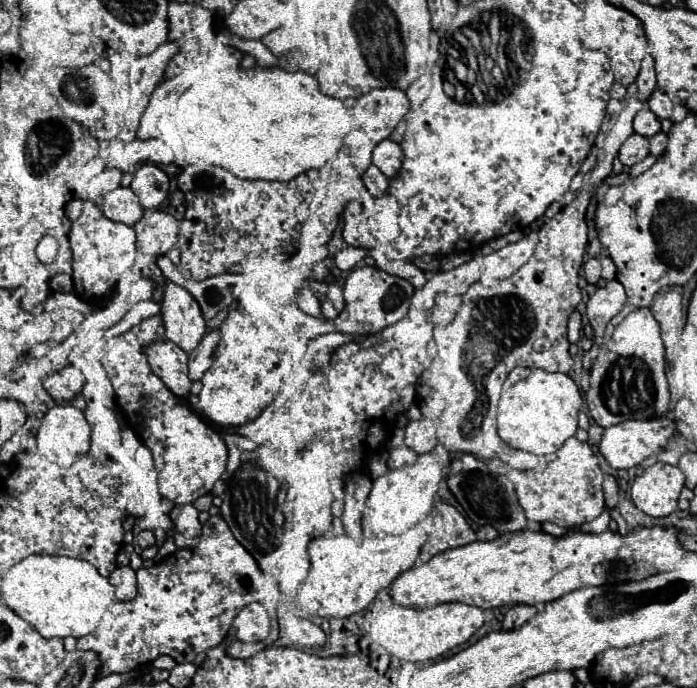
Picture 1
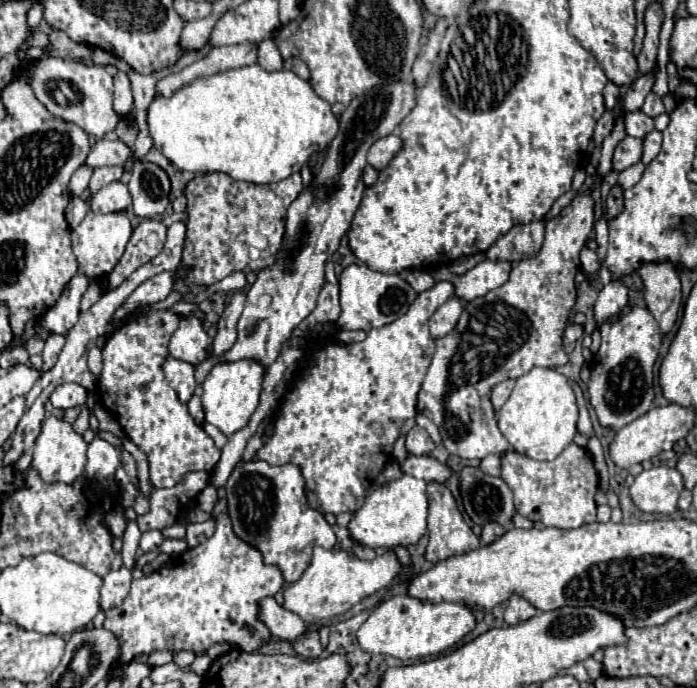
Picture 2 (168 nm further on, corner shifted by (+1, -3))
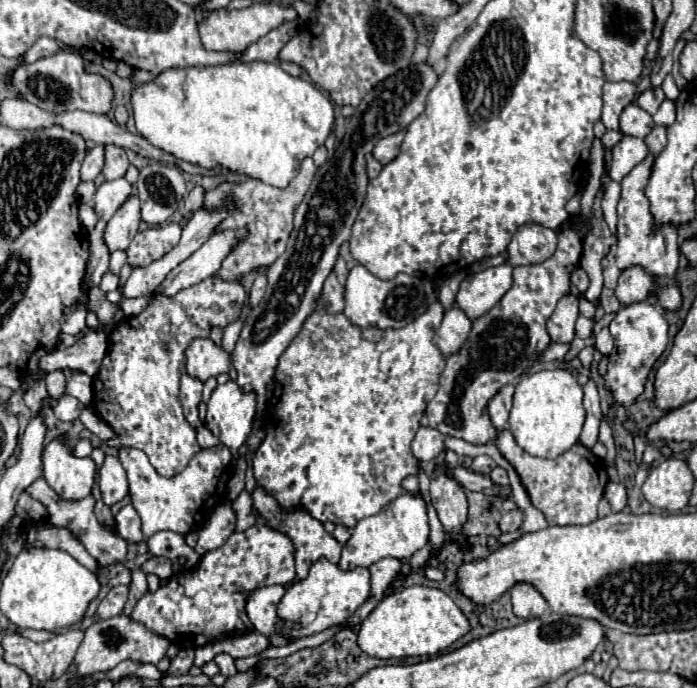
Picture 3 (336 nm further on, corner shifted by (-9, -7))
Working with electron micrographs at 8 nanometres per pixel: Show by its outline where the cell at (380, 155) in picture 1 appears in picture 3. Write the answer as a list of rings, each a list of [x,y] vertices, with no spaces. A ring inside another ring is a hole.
[[[398,131],[398,133],[394,133],[394,135],[388,135],[388,137],[380,139],[380,141],[374,145],[372,155],[374,155],[382,165],[390,163],[390,161],[398,155],[400,145],[402,145],[402,139],[404,139],[404,131]]]

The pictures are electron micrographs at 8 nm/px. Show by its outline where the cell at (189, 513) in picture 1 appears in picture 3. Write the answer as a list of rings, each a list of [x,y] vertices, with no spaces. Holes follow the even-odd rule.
[[[232,501],[220,503],[198,531],[198,543],[194,547],[196,553],[204,555],[224,545],[224,541],[234,533],[234,525],[236,525],[236,513],[232,509]]]

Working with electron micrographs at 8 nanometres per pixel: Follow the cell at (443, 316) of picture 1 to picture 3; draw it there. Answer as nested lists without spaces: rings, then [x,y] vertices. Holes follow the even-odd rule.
[[[452,307],[450,311],[444,313],[442,325],[434,335],[434,343],[444,359],[448,359],[452,353],[460,349],[460,345],[464,345],[470,329],[472,329],[472,321],[466,317],[462,309]]]

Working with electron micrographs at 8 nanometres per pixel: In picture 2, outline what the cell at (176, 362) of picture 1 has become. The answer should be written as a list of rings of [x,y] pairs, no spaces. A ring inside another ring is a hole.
[[[168,355],[162,369],[164,369],[164,375],[166,375],[170,387],[178,393],[180,401],[188,403],[188,399],[194,395],[194,387],[196,387],[194,367],[186,361],[180,361],[180,359]]]

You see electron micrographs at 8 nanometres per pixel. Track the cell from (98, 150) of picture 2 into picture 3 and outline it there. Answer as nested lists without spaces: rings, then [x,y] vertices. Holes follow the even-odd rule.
[[[96,145],[94,149],[90,149],[82,161],[82,169],[80,169],[80,179],[82,181],[94,181],[104,167],[104,147]]]

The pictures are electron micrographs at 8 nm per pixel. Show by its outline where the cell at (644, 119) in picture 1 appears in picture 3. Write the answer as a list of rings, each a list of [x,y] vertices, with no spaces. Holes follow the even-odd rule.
[[[628,105],[620,113],[620,133],[644,139],[654,127],[652,115],[640,109],[638,105]]]

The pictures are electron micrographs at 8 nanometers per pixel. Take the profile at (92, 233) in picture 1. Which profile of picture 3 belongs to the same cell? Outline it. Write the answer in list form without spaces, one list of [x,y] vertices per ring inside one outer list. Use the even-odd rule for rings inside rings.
[[[132,193],[128,201],[114,213],[114,217],[108,221],[106,231],[104,231],[104,241],[110,251],[116,249],[128,249],[130,241],[138,233],[138,223],[140,223],[140,203],[138,195]]]

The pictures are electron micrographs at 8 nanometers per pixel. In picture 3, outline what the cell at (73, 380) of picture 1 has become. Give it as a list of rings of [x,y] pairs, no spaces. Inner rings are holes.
[[[64,395],[52,409],[60,421],[76,421],[80,417],[80,411],[84,409],[84,405],[76,397]]]

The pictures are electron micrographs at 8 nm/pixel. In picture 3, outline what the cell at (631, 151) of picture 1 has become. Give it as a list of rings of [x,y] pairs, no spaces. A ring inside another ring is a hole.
[[[624,135],[612,147],[612,179],[622,181],[632,167],[636,167],[648,155],[648,147],[644,139]]]

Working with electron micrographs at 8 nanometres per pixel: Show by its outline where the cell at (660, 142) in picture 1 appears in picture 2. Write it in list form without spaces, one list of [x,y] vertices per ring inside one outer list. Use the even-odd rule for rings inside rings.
[[[652,131],[644,137],[644,155],[642,155],[642,163],[648,165],[662,149],[662,133],[660,131]]]

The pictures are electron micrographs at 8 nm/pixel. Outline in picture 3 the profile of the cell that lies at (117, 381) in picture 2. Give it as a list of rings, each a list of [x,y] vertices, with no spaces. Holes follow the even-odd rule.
[[[216,275],[204,279],[202,283],[196,283],[188,289],[180,289],[176,297],[160,297],[160,293],[154,293],[146,305],[146,309],[140,315],[134,317],[122,317],[114,327],[112,333],[108,333],[108,351],[102,359],[102,365],[92,381],[94,387],[94,413],[92,409],[84,409],[80,415],[80,421],[86,429],[90,429],[100,439],[108,439],[106,445],[110,447],[134,447],[148,455],[152,467],[164,475],[174,477],[178,475],[188,461],[200,451],[200,445],[196,441],[196,429],[186,421],[182,413],[182,405],[178,401],[178,389],[180,389],[180,377],[186,373],[184,369],[184,349],[196,339],[196,337],[208,337],[212,327],[224,329],[226,325],[238,321],[242,307],[246,303],[248,295],[240,281],[224,281]]]

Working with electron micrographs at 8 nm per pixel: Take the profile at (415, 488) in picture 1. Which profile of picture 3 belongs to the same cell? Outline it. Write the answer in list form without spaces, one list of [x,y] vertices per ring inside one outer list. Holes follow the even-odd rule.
[[[404,493],[392,503],[388,503],[378,515],[362,519],[350,533],[348,543],[342,547],[342,557],[338,561],[338,567],[344,571],[356,569],[356,567],[370,567],[372,563],[384,559],[384,557],[396,557],[396,559],[410,559],[418,549],[422,549],[428,543],[428,517],[426,517],[426,503],[418,495]]]

